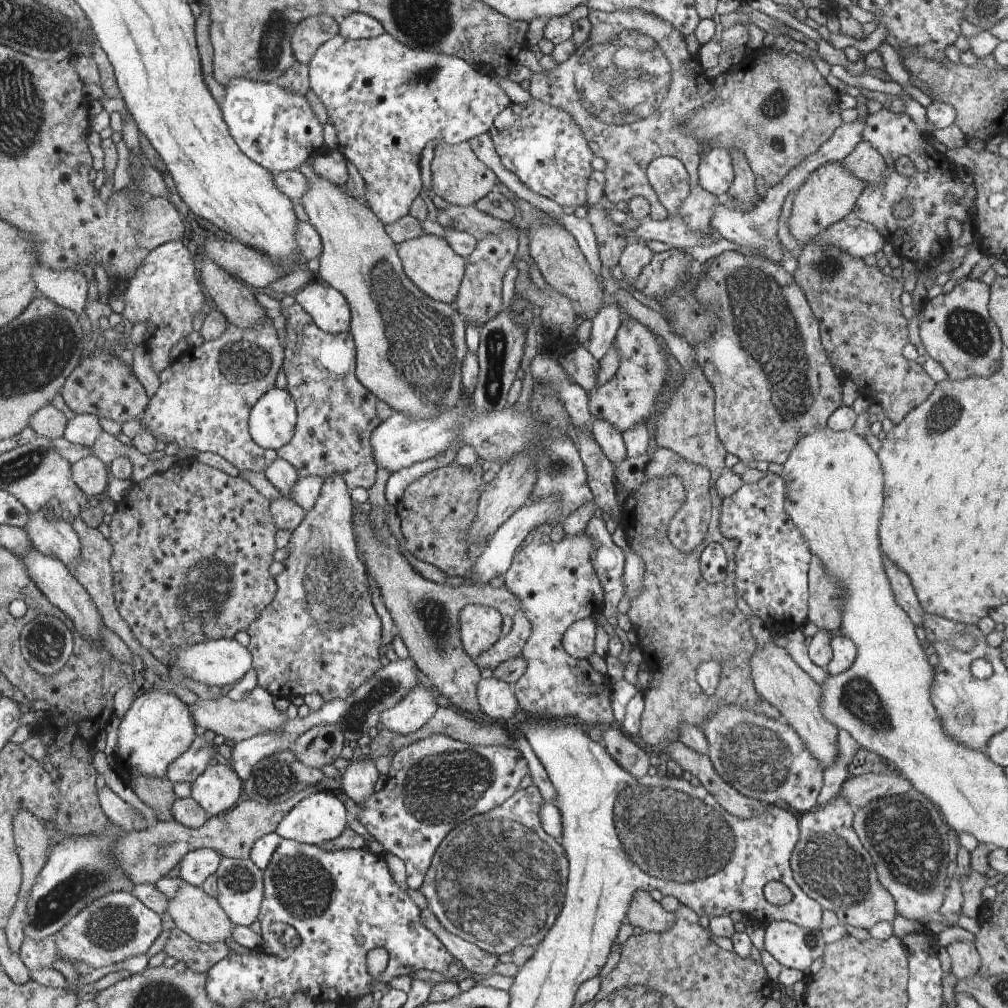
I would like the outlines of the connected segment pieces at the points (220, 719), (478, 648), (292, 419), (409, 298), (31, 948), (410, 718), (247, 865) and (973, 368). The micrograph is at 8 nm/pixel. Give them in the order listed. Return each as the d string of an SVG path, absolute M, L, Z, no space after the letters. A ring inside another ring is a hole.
M257 685L249 697L241 701L233 701L224 696L218 700L198 699L196 704L189 706L199 731L212 730L217 737L233 740L235 743L245 741L256 735L265 735L280 731L288 720L286 713L274 707L273 695L264 687Z
M466 605L460 612L461 639L465 650L476 660L501 640L501 611L484 605Z
M274 387L253 406L249 433L263 449L281 449L293 440L297 426L296 400L289 391Z
M310 158L304 165L298 168L302 171L305 177L309 180L309 191L298 201L304 207L306 214L308 214L309 223L316 229L320 235L322 243L322 254L320 255L320 268L319 276L324 279L324 282L329 282L336 290L341 291L348 299L349 306L352 308L352 325L350 328L353 334L354 342L356 343L357 353L357 377L360 381L373 392L378 400L388 403L397 413L403 414L406 418L410 419L435 419L441 415L443 411L452 407L458 406L459 402L463 401L465 394L465 386L462 386L462 366L465 365L466 355L469 350L466 345L464 318L459 311L452 308L450 304L443 303L442 301L435 301L429 295L424 294L411 280L407 274L404 274L405 268L402 268L401 258L396 254L396 244L386 230L384 224L374 216L373 210L370 210L366 204L356 200L342 191L338 185L331 183L329 180L323 179L313 167L313 158Z
M60 934L46 937L42 941L37 941L32 937L25 937L19 948L20 960L26 965L30 973L37 970L54 969L54 962L63 959L63 956L56 950L56 938Z
M421 682L414 685L400 702L380 713L379 720L394 734L404 736L424 726L438 710L438 696Z
M222 857L216 873L217 901L234 925L250 926L260 917L262 870L250 858Z
M964 278L953 291L940 293L925 302L923 320L919 323L921 343L927 356L939 362L952 380L987 377L1000 370L1003 342L989 313L990 287L984 282Z

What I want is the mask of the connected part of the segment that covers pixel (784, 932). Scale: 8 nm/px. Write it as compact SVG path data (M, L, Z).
M772 921L765 930L765 949L789 969L808 973L810 964L823 956L827 945L821 929L810 930L788 921Z

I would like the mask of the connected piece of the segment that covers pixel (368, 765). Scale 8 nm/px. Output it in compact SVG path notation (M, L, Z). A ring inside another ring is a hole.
M360 758L352 759L347 766L346 772L343 773L343 784L341 786L351 801L351 805L363 805L375 793L374 786L376 782L381 782L378 778L378 770L372 764L372 760Z

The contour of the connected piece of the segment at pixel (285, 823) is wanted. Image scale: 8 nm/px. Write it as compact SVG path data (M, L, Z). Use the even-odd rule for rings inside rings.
M316 791L303 798L292 810L289 810L275 832L283 839L292 839L302 844L328 846L332 840L345 832L351 818L351 806L343 804L336 793Z

